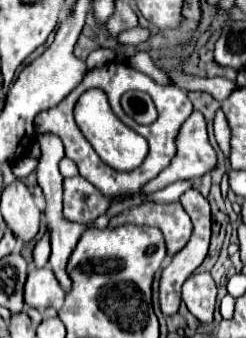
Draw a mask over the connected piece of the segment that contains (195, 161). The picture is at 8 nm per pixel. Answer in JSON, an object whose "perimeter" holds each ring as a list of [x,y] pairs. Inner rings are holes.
{"perimeter":[[[192,113],[178,131],[176,137],[176,157],[170,167],[162,171],[156,179],[148,181],[136,195],[150,195],[178,179],[194,179],[210,173],[216,165],[216,151],[212,149],[206,133],[206,121],[200,113]]]}

